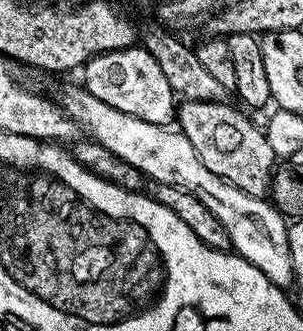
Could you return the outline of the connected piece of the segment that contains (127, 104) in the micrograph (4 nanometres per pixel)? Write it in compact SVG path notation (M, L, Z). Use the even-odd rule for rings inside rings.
M141 45L126 47L124 51L110 51L104 55L94 55L84 64L85 80L83 86L99 101L127 113L131 117L139 117L151 125L169 127L175 119L175 94L167 83L163 70L155 61L153 51L144 51Z

